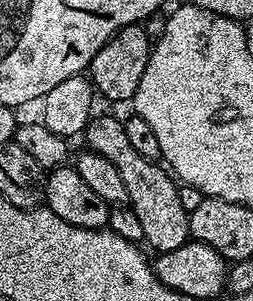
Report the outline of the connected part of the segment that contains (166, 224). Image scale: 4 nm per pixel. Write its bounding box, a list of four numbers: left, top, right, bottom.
[84,116,190,253]

